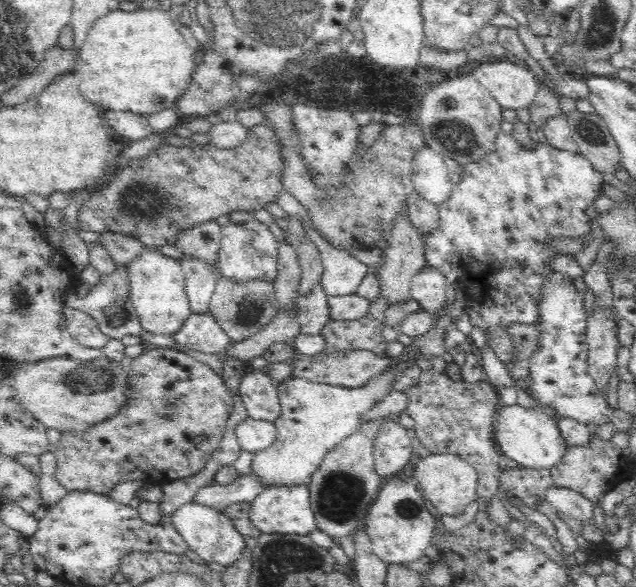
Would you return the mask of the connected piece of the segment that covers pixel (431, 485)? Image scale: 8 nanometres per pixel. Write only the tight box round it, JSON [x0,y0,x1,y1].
[414,453,479,516]

